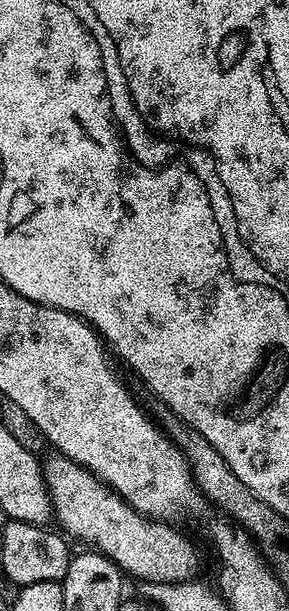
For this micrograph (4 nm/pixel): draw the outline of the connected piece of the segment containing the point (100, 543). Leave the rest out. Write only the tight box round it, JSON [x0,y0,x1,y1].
[42,457,200,583]

